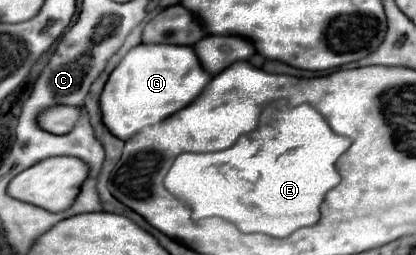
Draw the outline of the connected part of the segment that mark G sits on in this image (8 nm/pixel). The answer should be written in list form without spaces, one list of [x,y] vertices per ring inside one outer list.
[[[138,44],[112,70],[100,94],[102,122],[110,134],[128,140],[138,134],[138,130],[168,118],[182,110],[182,106],[188,106],[188,102],[204,90],[210,78],[212,76],[198,66],[198,58],[194,58],[194,50],[190,46]]]

